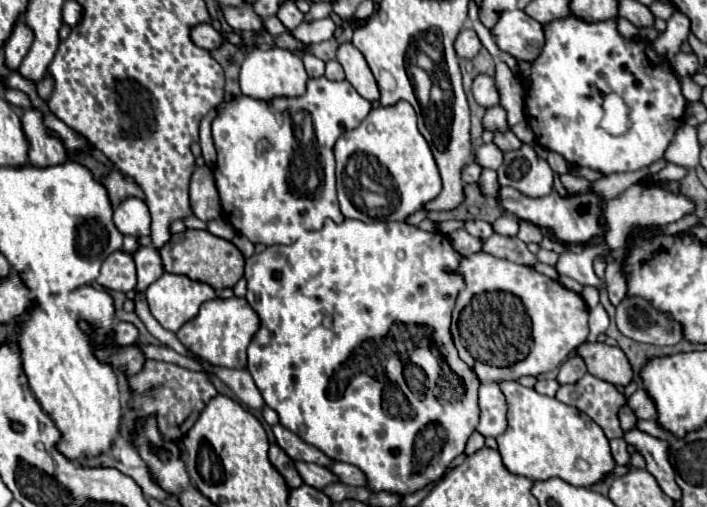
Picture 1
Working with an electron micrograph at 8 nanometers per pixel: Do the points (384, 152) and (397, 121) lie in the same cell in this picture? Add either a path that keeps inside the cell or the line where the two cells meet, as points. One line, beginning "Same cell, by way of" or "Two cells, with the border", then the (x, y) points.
Same cell, by way of (398, 137)

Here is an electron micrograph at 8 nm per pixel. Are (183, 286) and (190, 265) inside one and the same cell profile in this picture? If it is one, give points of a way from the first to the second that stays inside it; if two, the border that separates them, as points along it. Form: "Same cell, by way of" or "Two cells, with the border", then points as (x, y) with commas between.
Two cells, with the border (165, 272), (187, 275), (190, 279), (207, 283), (218, 291)

